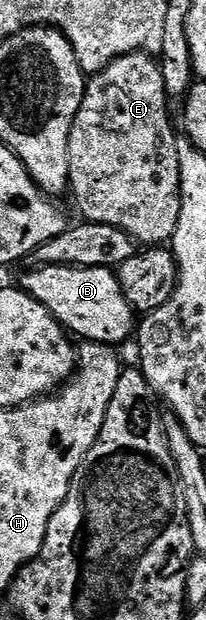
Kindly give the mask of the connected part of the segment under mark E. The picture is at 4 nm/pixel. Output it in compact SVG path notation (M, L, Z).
M141 52L126 54L89 79L68 140L69 193L74 194L81 217L88 222L120 228L135 243L146 248L158 248L169 243L180 220L179 135L174 134L174 126L170 123L169 105L164 76L157 61Z

